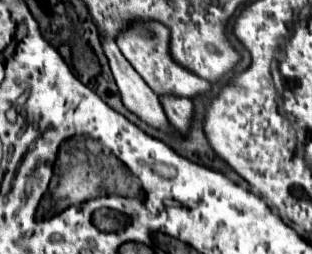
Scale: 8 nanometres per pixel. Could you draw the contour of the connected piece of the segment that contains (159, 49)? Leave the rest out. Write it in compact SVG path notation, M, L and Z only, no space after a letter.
M135 22L131 24L117 40L119 50L131 62L131 66L139 72L139 76L149 84L149 88L159 96L179 96L179 98L195 98L203 96L211 90L207 80L199 80L189 70L177 66L177 62L169 56L169 30L161 22Z

